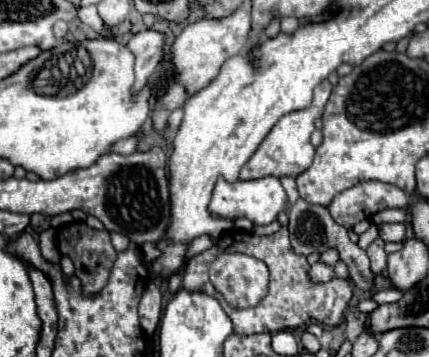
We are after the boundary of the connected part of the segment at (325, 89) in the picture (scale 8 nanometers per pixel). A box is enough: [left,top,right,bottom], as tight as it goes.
[239,80,331,180]

